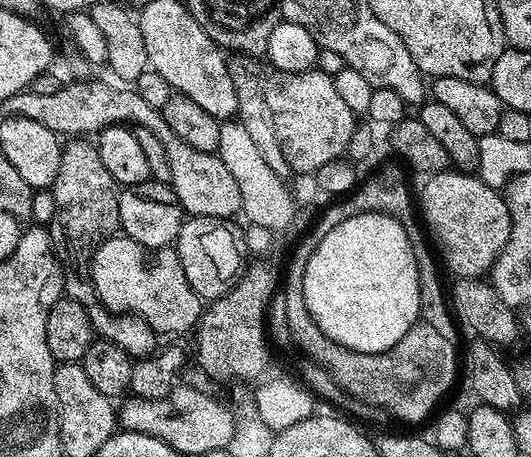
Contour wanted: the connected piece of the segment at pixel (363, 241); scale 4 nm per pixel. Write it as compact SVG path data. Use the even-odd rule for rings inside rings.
M362 213L345 219L309 255L303 276L305 307L325 335L343 347L362 353L384 353L420 320L417 259L402 220L389 213Z

